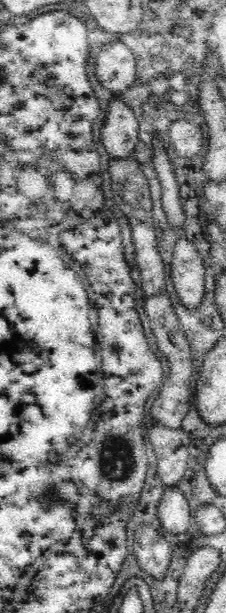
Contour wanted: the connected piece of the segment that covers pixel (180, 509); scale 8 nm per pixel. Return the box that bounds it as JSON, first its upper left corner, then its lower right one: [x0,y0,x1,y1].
[157,485,191,534]

